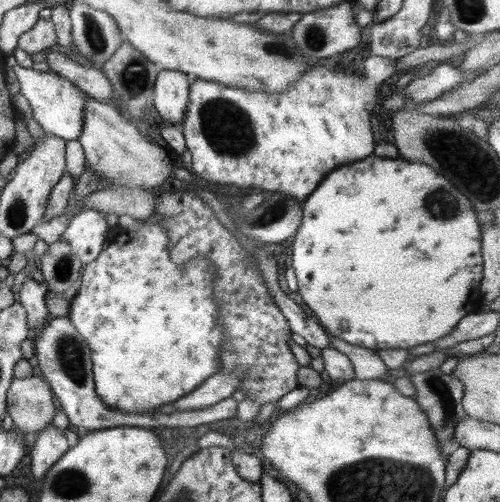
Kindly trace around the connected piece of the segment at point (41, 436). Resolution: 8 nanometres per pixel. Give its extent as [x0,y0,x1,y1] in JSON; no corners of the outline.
[31,424,70,482]

